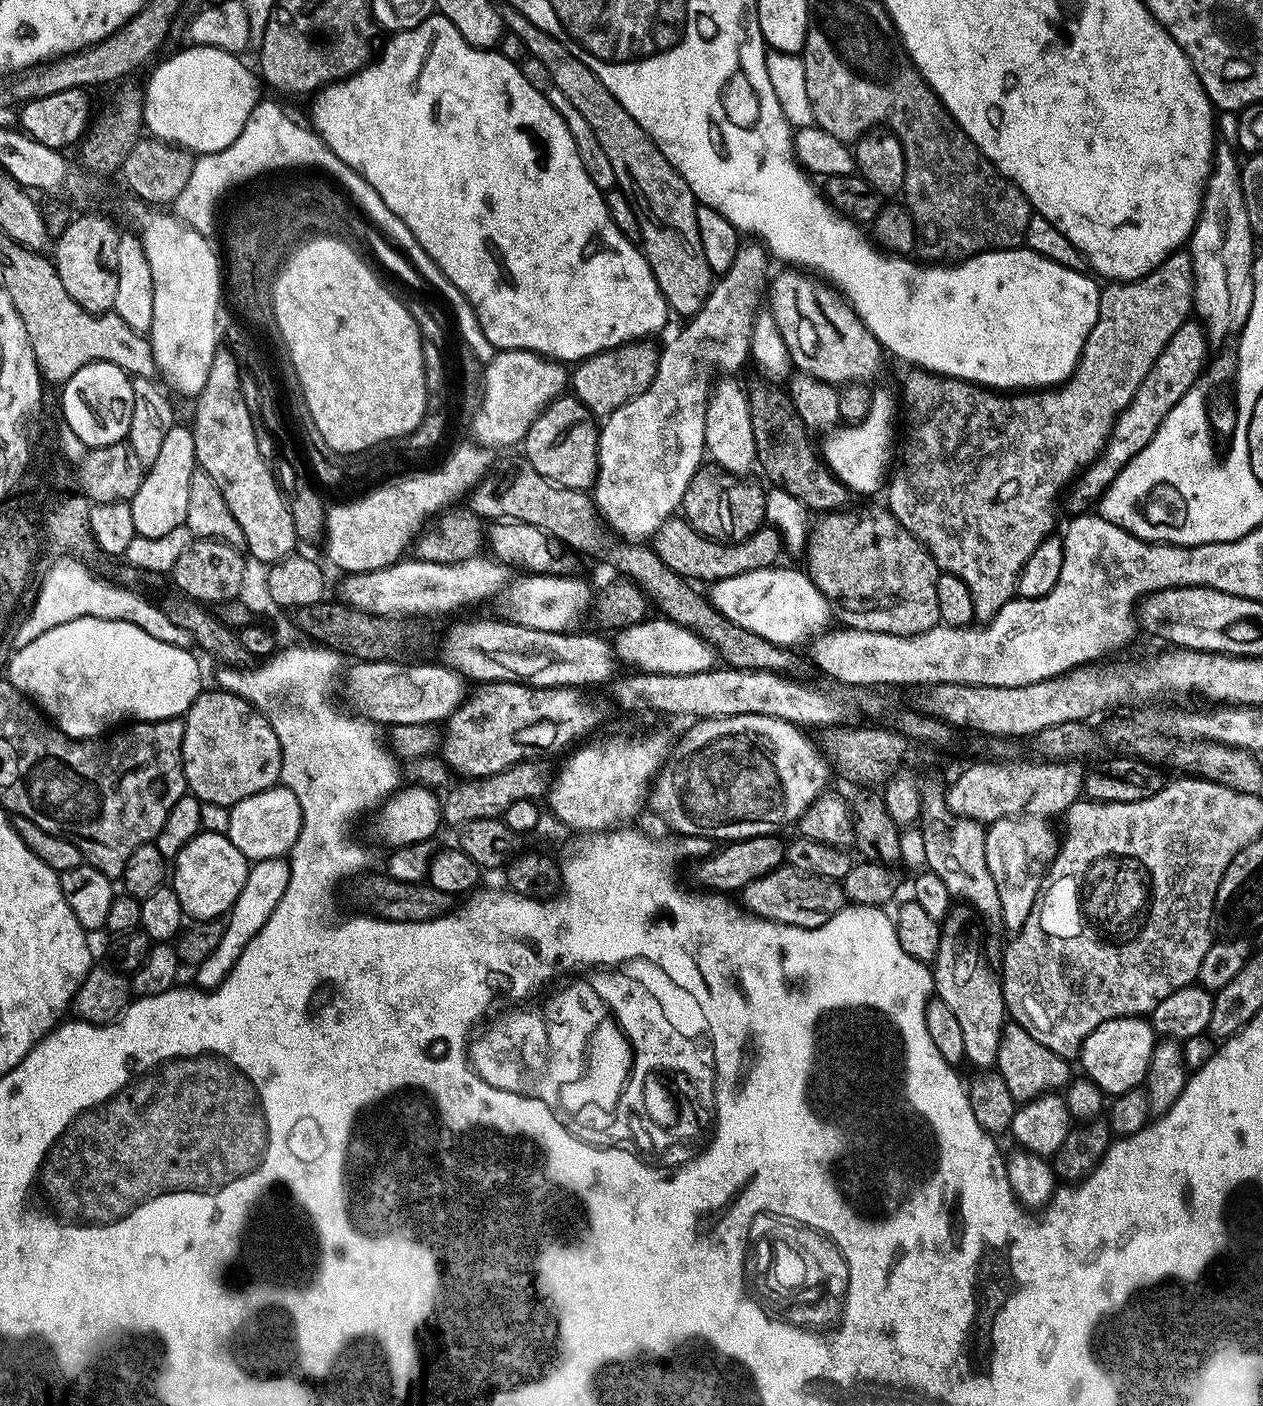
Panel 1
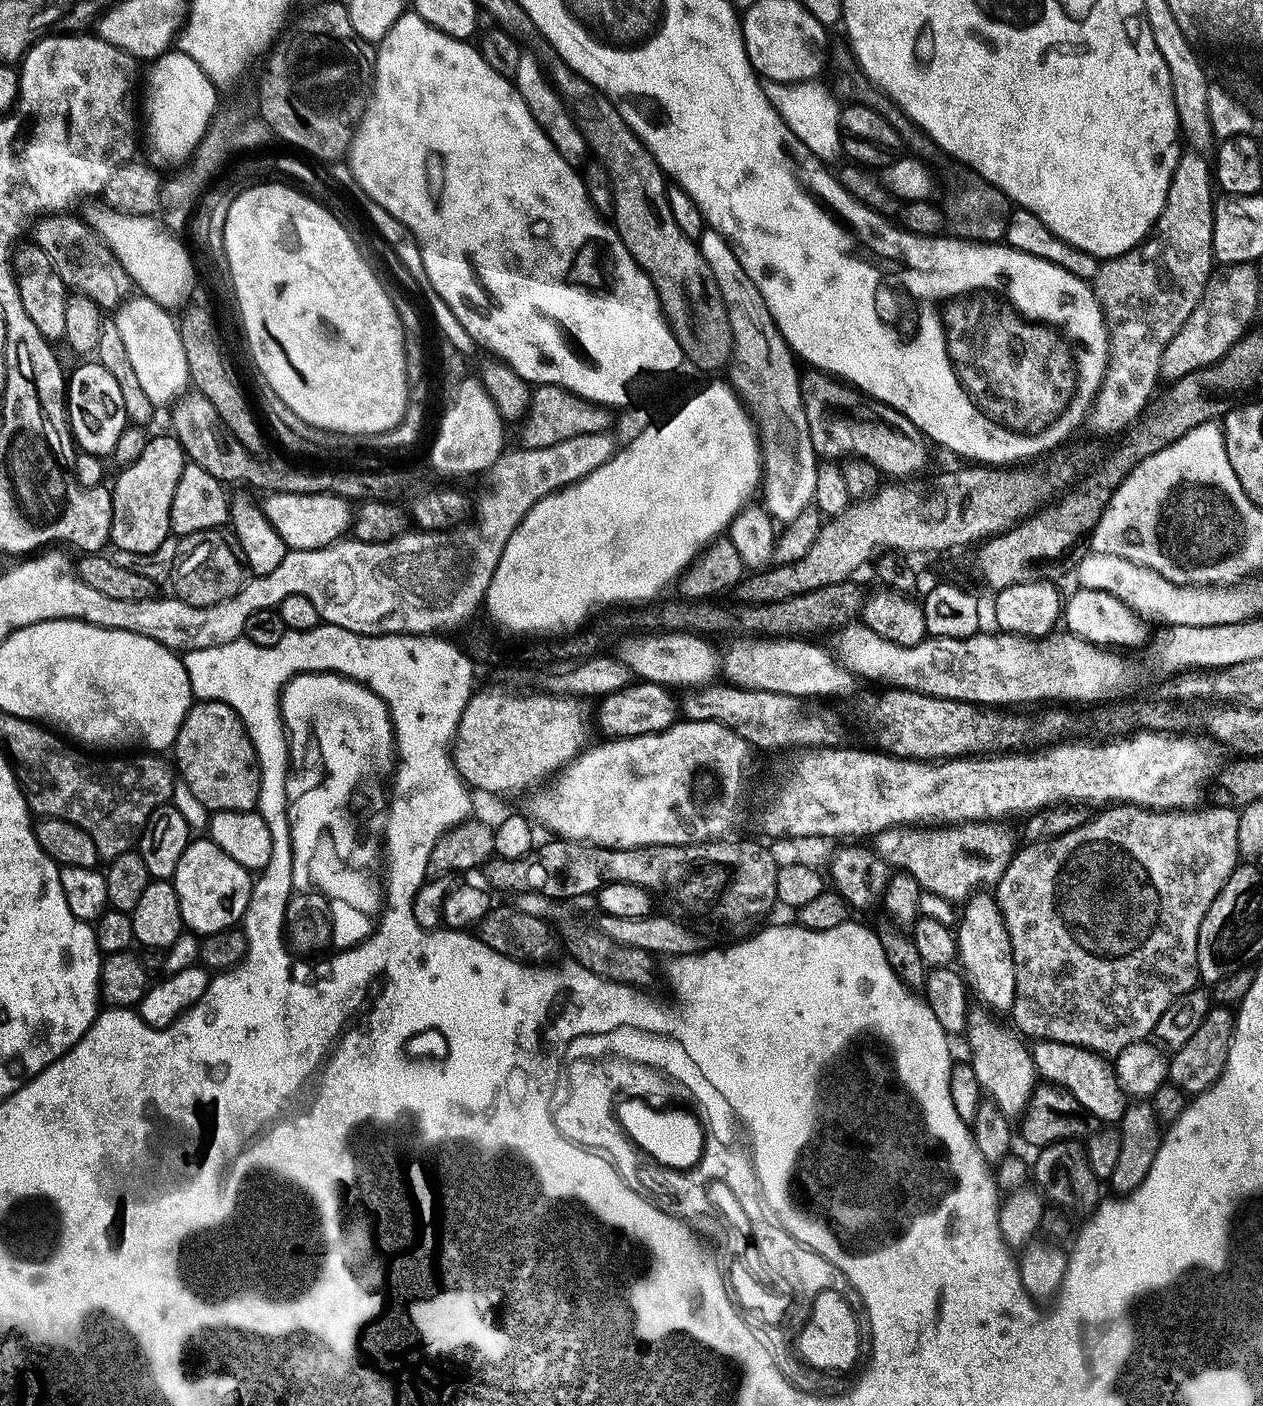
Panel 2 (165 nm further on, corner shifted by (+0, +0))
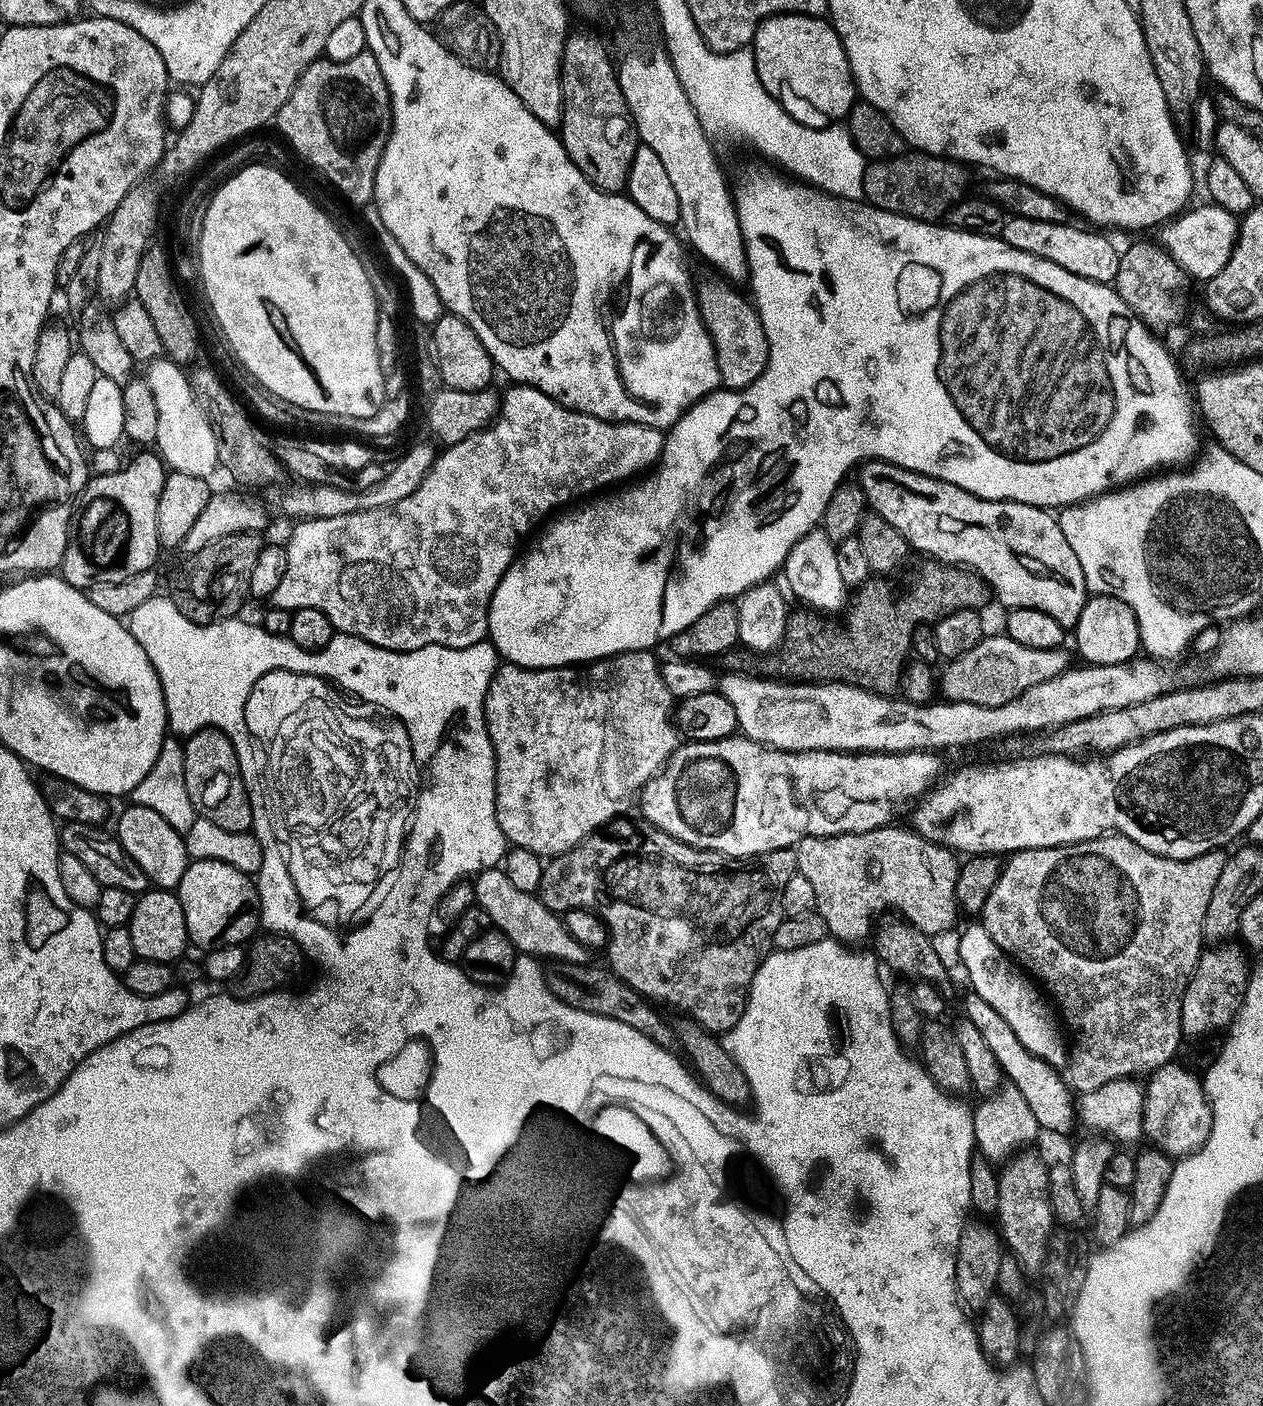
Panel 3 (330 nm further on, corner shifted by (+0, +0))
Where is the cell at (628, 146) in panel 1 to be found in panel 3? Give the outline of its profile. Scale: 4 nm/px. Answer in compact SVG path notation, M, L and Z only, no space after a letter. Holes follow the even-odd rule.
M715 279L699 285L700 313L716 347L721 385L727 391L741 392L754 386L754 382L758 382L758 378L762 378L766 370L768 365L766 330L762 326L762 318L757 314L755 307L747 299L744 301L736 293L739 291L735 287L723 279Z

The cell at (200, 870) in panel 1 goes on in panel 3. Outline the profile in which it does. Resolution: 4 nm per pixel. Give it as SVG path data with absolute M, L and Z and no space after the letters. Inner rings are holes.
M197 860L189 863L178 895L182 910L186 910L188 938L195 947L197 944L205 950L213 950L226 946L244 946L261 931L257 881L242 874L242 870L234 870L234 866L226 866L226 862Z

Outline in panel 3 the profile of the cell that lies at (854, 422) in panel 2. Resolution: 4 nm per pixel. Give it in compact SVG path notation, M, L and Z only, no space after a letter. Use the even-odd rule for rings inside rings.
M883 462L865 463L859 472L858 485L864 491L867 507L898 530L913 553L921 552L929 561L955 564L975 572L991 588L993 597L1005 604L1005 609L1042 610L1064 629L1076 629L1090 599L1086 574L1078 554L1068 547L1059 519L1049 509L1009 504L1006 500L983 500L958 486L950 486L950 482Z

